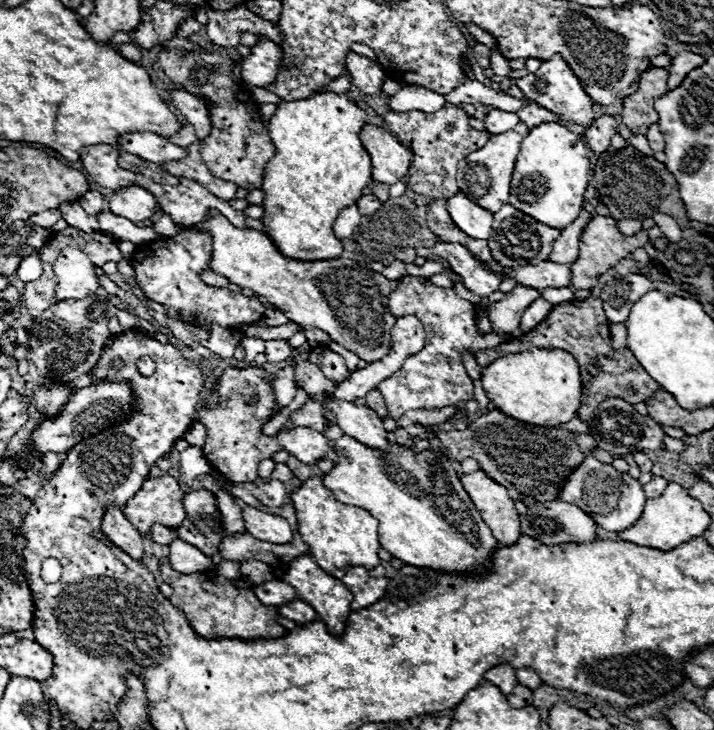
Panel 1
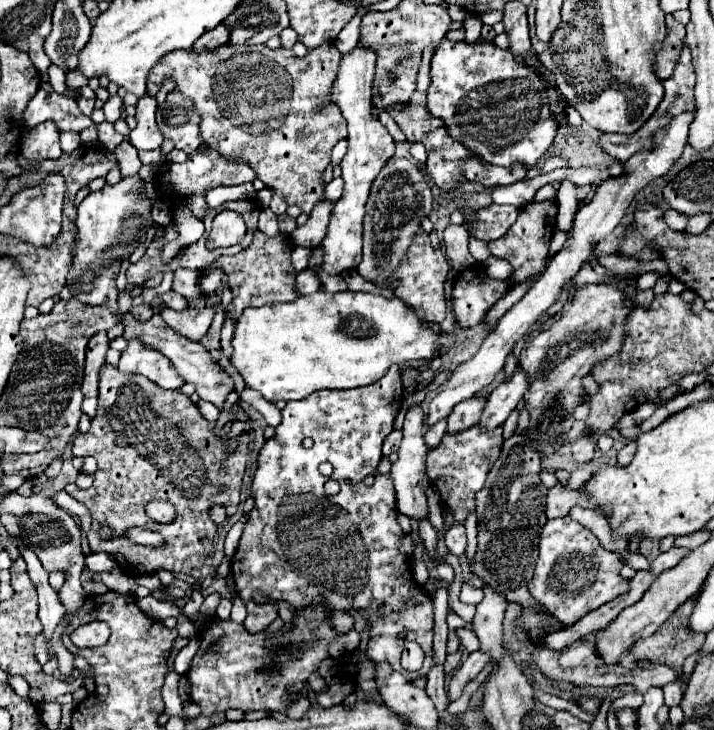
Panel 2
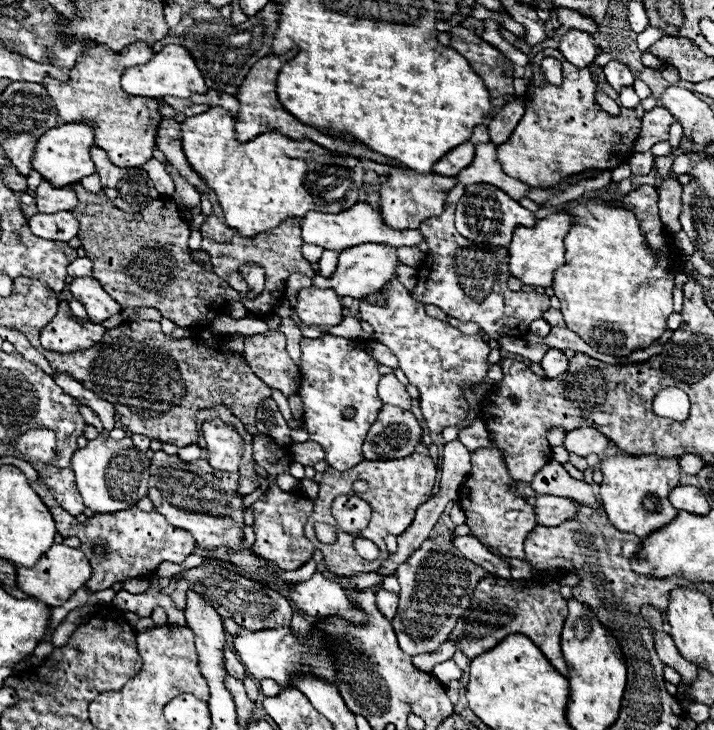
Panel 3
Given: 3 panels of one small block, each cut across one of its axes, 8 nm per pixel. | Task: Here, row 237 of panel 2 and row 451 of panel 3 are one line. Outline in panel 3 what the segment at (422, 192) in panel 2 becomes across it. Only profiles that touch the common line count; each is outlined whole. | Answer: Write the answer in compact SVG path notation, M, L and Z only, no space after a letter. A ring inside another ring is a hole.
M384 404L364 442L366 460L396 460L410 456L422 440L416 416L398 406Z

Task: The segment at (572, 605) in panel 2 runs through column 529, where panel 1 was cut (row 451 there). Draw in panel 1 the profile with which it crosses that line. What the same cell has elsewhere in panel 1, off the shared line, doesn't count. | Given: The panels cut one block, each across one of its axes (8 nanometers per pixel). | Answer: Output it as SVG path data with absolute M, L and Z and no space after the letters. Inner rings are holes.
M578 434L578 444L582 446L582 450L586 450L586 462L578 466L578 470L574 470L574 474L566 480L560 500L586 510L586 514L590 514L598 522L598 526L602 526L604 530L620 532L634 526L646 504L646 494L640 482L634 480L630 474L618 472L610 464L598 462L590 452L592 448L596 448L596 442L592 436Z

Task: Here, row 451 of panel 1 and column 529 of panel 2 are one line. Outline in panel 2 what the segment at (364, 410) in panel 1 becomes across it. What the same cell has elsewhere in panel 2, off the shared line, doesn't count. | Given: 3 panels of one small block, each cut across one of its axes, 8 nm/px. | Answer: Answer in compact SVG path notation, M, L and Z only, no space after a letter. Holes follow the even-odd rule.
M520 366L514 370L510 378L506 378L502 384L494 388L494 392L488 396L480 424L482 430L492 430L496 426L502 426L508 414L516 408L516 404L522 400L524 392L528 390L530 382L526 378L526 372L520 370Z

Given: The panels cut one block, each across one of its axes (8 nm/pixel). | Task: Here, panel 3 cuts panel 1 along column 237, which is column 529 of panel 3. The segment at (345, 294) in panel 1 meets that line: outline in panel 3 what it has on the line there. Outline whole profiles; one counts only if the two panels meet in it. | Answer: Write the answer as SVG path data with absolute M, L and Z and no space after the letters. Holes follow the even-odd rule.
M554 212L544 220L538 220L536 226L526 228L518 226L514 230L514 238L508 246L510 250L510 274L520 278L524 284L548 288L552 284L552 274L564 266L564 236L570 232L574 224L574 216L568 212Z

